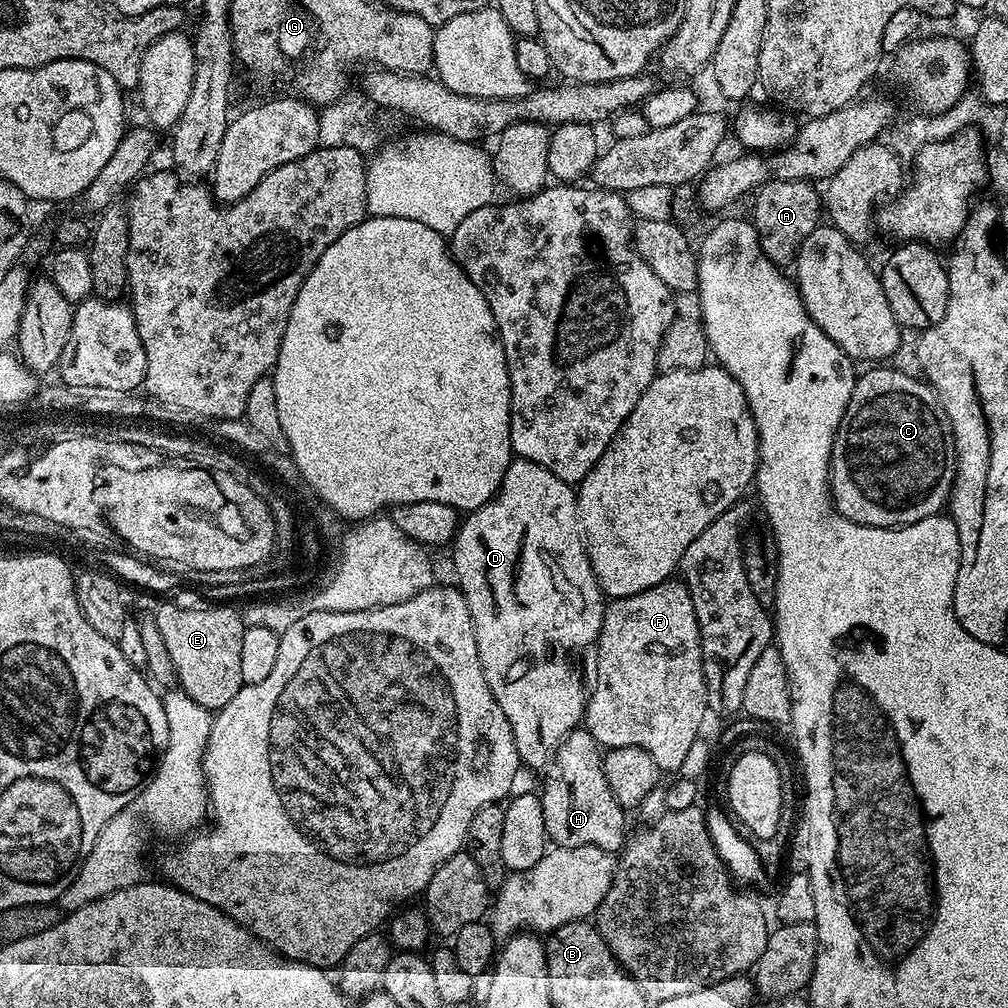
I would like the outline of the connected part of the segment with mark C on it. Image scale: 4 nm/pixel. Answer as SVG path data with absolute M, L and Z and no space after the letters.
M872 366L869 372L861 371L856 378L854 394L850 394L850 402L846 406L846 414L838 426L838 434L834 438L832 447L832 470L830 473L830 487L832 500L836 509L850 522L863 524L866 528L902 528L906 524L917 524L922 518L930 518L945 511L952 494L952 484L956 481L956 443L950 436L950 425L944 419L944 412L940 409L940 400L936 391L920 376L902 374L891 366Z

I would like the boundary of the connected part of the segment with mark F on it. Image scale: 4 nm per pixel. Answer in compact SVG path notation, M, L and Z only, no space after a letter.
M673 578L664 580L658 586L650 586L650 590L642 590L642 594L633 596L621 596L613 599L605 607L604 621L600 635L604 638L604 663L598 666L600 673L600 692L587 697L584 709L583 727L588 729L589 734L595 738L601 749L621 748L622 746L638 746L654 758L654 762L660 767L661 773L679 773L682 762L686 762L686 753L690 746L694 746L696 740L701 739L700 727L704 724L704 712L709 711L708 695L706 694L706 682L704 681L704 667L702 666L702 646L700 645L700 631L698 630L698 618L694 614L694 602L687 584L683 579Z

